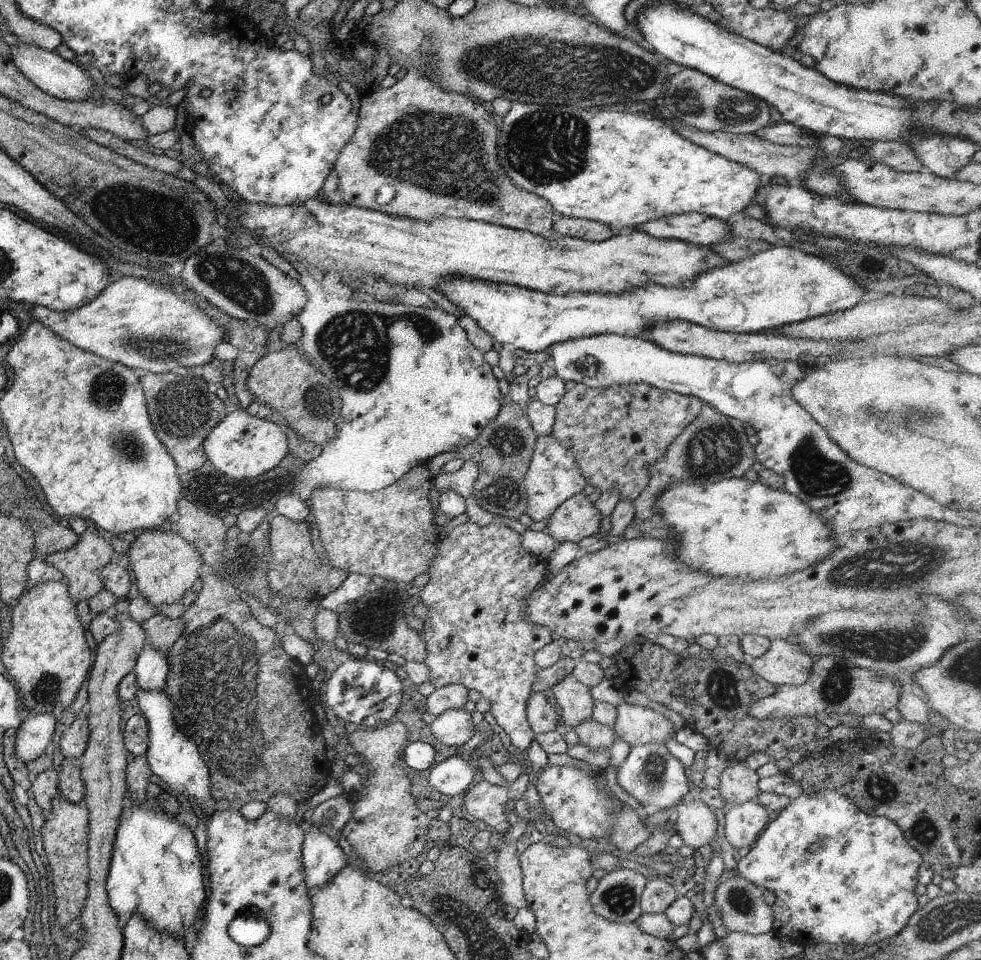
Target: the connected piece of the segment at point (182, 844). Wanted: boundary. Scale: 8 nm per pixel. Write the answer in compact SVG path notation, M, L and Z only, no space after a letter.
M126 794L106 888L109 905L116 915L122 917L124 925L131 916L139 915L155 933L184 940L186 930L198 928L208 894L206 872L193 833L180 825L175 816L168 818L164 814L149 812L146 804L132 805Z

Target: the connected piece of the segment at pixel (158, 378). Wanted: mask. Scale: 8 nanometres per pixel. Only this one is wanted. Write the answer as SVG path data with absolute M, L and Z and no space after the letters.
M174 372L165 374L166 376L147 373L139 381L147 398L147 411L158 438L171 453L179 473L186 474L208 462L206 453L201 448L202 441L229 410L222 406L216 394L207 392L208 383L204 379L174 376Z

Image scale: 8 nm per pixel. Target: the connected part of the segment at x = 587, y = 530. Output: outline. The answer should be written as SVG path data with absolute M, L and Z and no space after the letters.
M582 490L564 501L549 516L547 531L558 544L571 540L580 542L588 536L598 536L603 518L594 503L588 500L589 490Z

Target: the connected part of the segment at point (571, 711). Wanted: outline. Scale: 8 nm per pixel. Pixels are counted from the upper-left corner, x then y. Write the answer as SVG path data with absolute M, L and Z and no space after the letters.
M574 676L566 677L552 690L560 704L560 719L566 726L576 730L583 722L592 718L595 704L590 695L590 688Z

